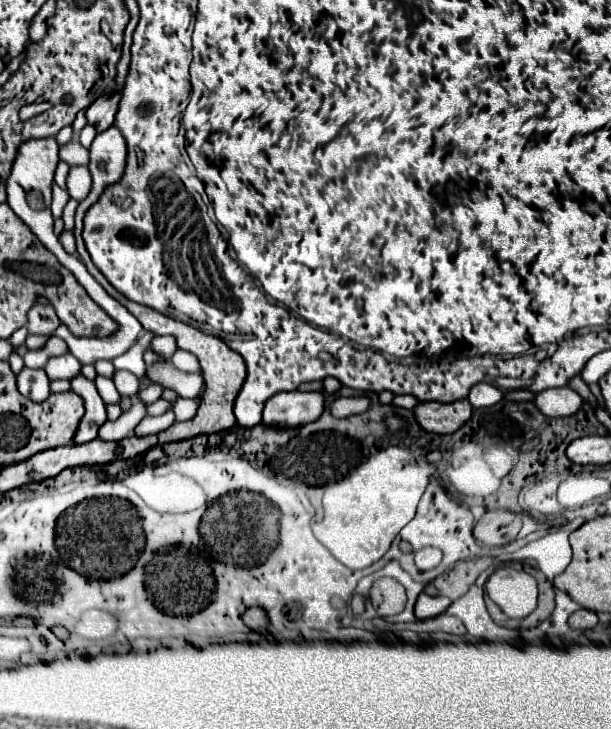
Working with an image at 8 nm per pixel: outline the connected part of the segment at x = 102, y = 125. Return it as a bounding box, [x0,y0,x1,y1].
[86,92,120,132]

